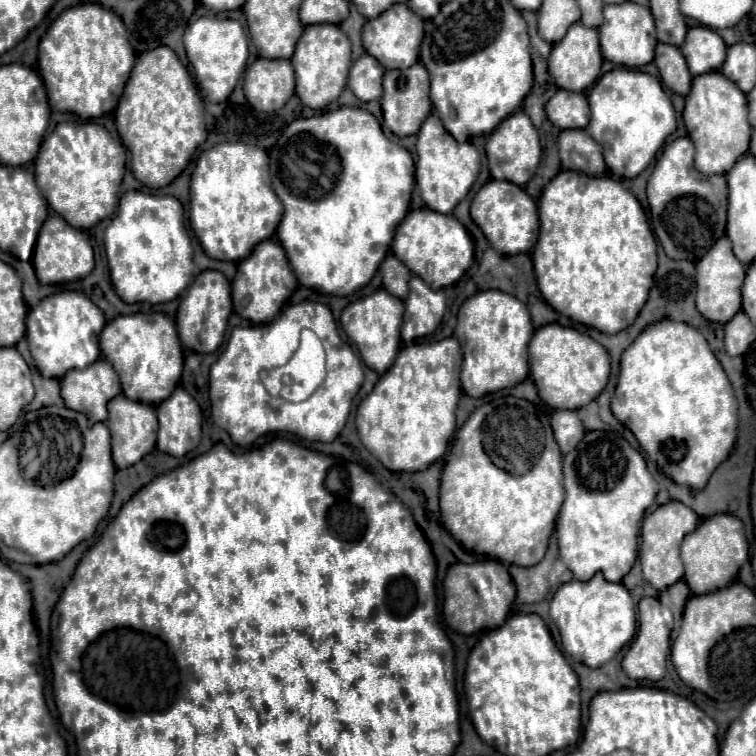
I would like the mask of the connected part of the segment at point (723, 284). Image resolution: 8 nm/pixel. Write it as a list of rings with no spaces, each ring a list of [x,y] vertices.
[[[720,237],[714,243],[712,251],[708,251],[708,255],[704,255],[704,259],[696,263],[696,307],[698,311],[708,321],[722,323],[722,325],[728,323],[728,319],[732,319],[732,315],[740,311],[742,283],[744,283],[744,265],[734,257],[730,241],[726,237]]]

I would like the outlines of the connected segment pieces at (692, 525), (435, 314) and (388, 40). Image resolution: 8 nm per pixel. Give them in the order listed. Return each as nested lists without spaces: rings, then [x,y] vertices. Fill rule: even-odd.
[[[668,501],[666,505],[656,507],[652,513],[648,513],[644,517],[638,559],[640,559],[644,579],[658,591],[662,591],[682,579],[684,567],[680,563],[680,543],[688,533],[692,533],[696,529],[696,523],[698,523],[698,515],[680,501]]]
[[[414,275],[404,305],[401,338],[404,342],[415,341],[430,335],[439,326],[446,311],[446,295],[442,289],[432,289]]]
[[[396,3],[376,19],[366,21],[362,29],[362,45],[368,55],[378,59],[386,69],[404,69],[418,61],[420,41],[424,35],[424,23],[418,15],[414,15],[406,3]]]

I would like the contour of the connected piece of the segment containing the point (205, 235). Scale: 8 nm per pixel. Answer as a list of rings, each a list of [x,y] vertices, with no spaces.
[[[218,143],[206,149],[190,181],[190,227],[204,253],[220,261],[240,261],[252,247],[268,239],[282,217],[282,203],[272,191],[268,155],[248,143]]]

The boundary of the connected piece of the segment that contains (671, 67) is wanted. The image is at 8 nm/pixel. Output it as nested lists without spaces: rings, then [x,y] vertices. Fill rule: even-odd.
[[[658,43],[656,45],[656,59],[654,59],[662,83],[672,89],[678,95],[688,95],[690,91],[690,83],[692,83],[692,75],[684,63],[684,57],[680,53],[678,47],[666,45],[666,43]]]

